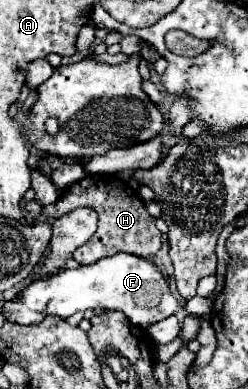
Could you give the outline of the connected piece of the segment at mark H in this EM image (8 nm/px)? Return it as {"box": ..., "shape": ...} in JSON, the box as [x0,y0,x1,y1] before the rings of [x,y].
{"box":[43,174,161,264],"shape":[[[113,174],[85,176],[79,182],[75,182],[73,186],[69,186],[55,204],[45,206],[43,216],[45,218],[61,218],[63,214],[67,214],[67,210],[75,210],[81,206],[89,206],[97,212],[99,226],[97,226],[97,232],[89,238],[89,242],[79,246],[73,252],[73,258],[79,264],[93,264],[99,258],[113,256],[117,252],[127,252],[127,254],[135,254],[141,258],[151,258],[161,248],[161,232],[155,226],[155,218],[147,214],[145,204],[139,198],[139,194],[133,188],[129,188],[123,178],[113,176]]]}

